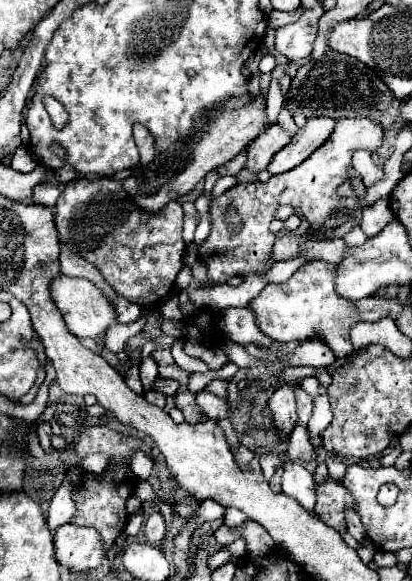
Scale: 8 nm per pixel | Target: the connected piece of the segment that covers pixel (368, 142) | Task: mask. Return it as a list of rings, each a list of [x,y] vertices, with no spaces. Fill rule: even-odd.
[[[345,118],[339,120],[329,142],[315,150],[305,162],[301,162],[297,168],[271,176],[269,182],[247,182],[237,184],[231,190],[227,190],[223,196],[211,200],[211,234],[209,238],[199,244],[199,258],[207,264],[209,280],[213,282],[227,282],[231,276],[247,276],[249,272],[265,272],[271,262],[271,248],[275,242],[275,234],[269,230],[271,220],[275,218],[275,212],[279,206],[289,204],[297,210],[303,210],[305,218],[311,224],[325,222],[339,206],[341,198],[335,194],[337,186],[343,184],[351,174],[351,158],[353,152],[359,148],[377,150],[383,142],[383,126],[375,120],[365,118]],[[229,204],[235,206],[235,210],[243,216],[243,230],[239,234],[231,234],[231,230],[225,224],[225,212]]]

